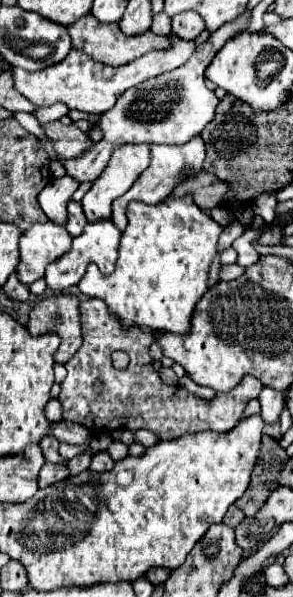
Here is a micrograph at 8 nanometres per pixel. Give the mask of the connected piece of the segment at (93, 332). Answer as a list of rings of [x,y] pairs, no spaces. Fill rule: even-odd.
[[[85,299],[81,301],[79,309],[83,345],[65,363],[67,377],[61,383],[59,393],[65,421],[79,423],[93,433],[111,433],[115,429],[149,429],[153,433],[159,433],[165,441],[199,431],[227,433],[239,423],[247,403],[251,399],[257,399],[263,389],[261,381],[245,377],[233,391],[217,393],[211,401],[207,401],[189,393],[185,387],[163,385],[159,373],[151,367],[153,359],[149,355],[149,347],[155,341],[151,333],[121,331],[121,323],[117,323],[117,319],[105,311],[105,303],[101,303],[101,299]],[[119,349],[131,357],[131,363],[125,371],[115,369],[111,363],[111,353]],[[95,381],[101,381],[101,391],[95,389]]]

